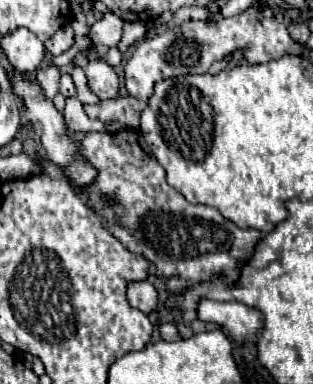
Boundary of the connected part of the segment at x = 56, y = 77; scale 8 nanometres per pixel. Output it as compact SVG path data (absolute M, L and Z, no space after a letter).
M46 66L46 68L38 68L36 72L36 82L44 88L48 98L54 98L60 86L60 70L56 66Z

